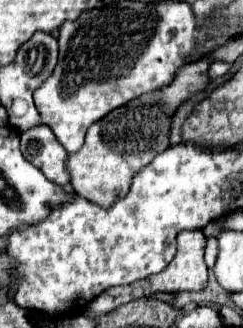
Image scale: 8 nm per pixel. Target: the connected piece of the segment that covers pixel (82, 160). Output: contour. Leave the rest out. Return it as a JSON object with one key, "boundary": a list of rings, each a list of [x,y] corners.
{"boundary":[[[216,49],[210,57],[200,59],[198,63],[184,65],[180,73],[172,79],[170,85],[166,85],[160,91],[144,93],[126,105],[110,111],[104,119],[96,121],[88,133],[84,147],[68,157],[68,169],[70,169],[70,183],[76,191],[76,195],[108,209],[112,207],[120,197],[128,195],[128,189],[132,185],[132,177],[148,165],[158,153],[166,151],[170,145],[170,125],[174,111],[188,101],[192,95],[204,91],[210,83],[208,67],[210,63],[220,61],[220,51]]]}

